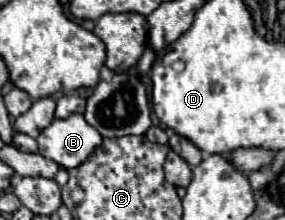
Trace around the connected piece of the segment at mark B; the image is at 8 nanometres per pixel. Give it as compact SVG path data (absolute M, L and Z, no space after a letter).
M70 114L66 120L52 120L36 140L38 154L54 160L64 170L84 164L102 144L100 132L86 124L82 114Z

